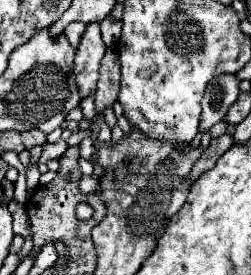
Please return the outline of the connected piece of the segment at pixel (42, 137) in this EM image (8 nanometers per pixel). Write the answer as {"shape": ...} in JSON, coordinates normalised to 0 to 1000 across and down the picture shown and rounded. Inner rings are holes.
{"shape":[[[112,473],[88,487],[88,516],[104,531],[104,545],[120,545],[127,531],[151,531],[151,524],[175,524],[183,516],[183,487],[159,480],[159,473]]]}

